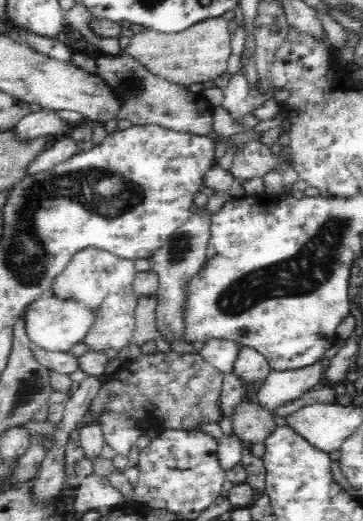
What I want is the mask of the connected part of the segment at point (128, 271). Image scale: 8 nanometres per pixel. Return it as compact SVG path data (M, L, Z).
M85 246L71 257L64 272L52 285L53 295L77 298L100 312L96 328L85 340L94 351L98 352L103 346L113 346L120 351L123 346L131 343L140 302L140 297L132 290L133 282L139 274L134 265L133 260L121 258L108 250Z

